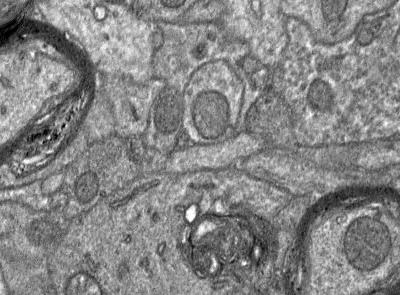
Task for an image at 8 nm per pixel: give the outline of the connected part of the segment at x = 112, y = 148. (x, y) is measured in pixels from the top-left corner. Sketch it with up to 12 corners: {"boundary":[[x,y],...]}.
{"boundary":[[125,139],[92,144],[64,173],[67,220],[141,175]]}

